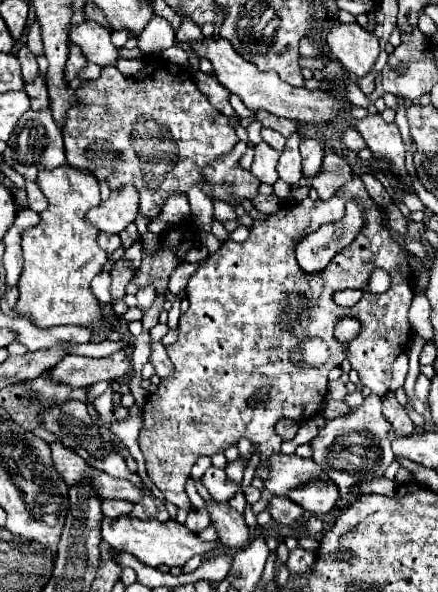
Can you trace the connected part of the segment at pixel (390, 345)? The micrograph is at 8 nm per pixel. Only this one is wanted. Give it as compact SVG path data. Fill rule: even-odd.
M355 177L351 183L347 183L345 187L341 187L341 189L339 189L331 199L327 199L327 201L321 201L321 199L319 199L319 201L311 201L311 199L307 197L307 199L303 199L301 203L293 203L293 201L291 201L291 203L283 203L283 205L279 207L279 211L277 211L275 215L271 215L267 221L255 221L255 225L253 225L253 229L251 229L251 235L249 235L249 239L247 239L245 243L235 243L235 241L231 241L231 239L225 241L225 243L221 245L221 249L219 249L215 255L209 255L205 261L201 261L201 267L199 267L197 273L189 279L189 285L187 285L187 299L189 299L189 311L187 311L185 315L181 315L181 319L179 319L179 339L177 339L177 343L173 343L173 345L167 347L167 355L169 355L169 359L171 359L171 363L173 363L173 375L169 375L167 379L161 379L159 389L157 389L157 391L149 397L149 401L143 405L143 427L141 427L141 433L139 433L139 449L141 449L143 457L145 457L145 465L147 465L147 475L149 475L149 479L151 479L153 485L165 495L165 499L167 499L169 503L173 503L175 507L185 509L185 511L191 509L191 501L189 501L189 497L187 497L187 493L185 493L185 483L187 483L187 479L191 477L191 469L193 469L193 465L197 463L199 457L203 457L203 455L211 457L211 455L215 455L215 453L221 453L221 451L225 451L227 447L237 445L237 441L239 441L241 437L247 437L247 439L257 447L255 453L261 457L259 467L257 467L257 471L255 471L255 477L259 477L261 481L267 481L267 477L269 477L269 457L275 455L275 453L279 453L281 443L283 443L283 439L273 431L273 425L275 425L279 419L283 419L283 417L293 419L293 421L307 421L307 419L313 419L313 417L319 413L319 407L321 407L319 403L323 403L323 397L327 394L329 382L328 373L333 367L337 367L343 359L349 359L349 361L351 361L351 367L359 373L361 385L363 385L363 387L369 387L371 393L375 393L375 395L379 395L379 397L385 397L385 395L391 391L389 385L391 385L393 361L397 359L399 353L403 353L403 351L407 349L405 345L407 345L409 339L411 339L411 325L409 325L407 313L409 313L409 307L411 307L411 301L413 301L413 291L411 291L411 269L409 269L409 263L407 263L407 255L405 255L405 253L401 251L401 247L391 239L389 231L387 231L385 225L381 223L381 209L371 201L371 197L367 195L365 185L363 185L363 181L361 181L359 177ZM347 201L357 201L357 203L361 205L361 209L363 209L363 219L365 219L363 229L359 231L359 235L355 237L355 241L353 241L351 245L347 245L343 251L339 251L323 271L317 271L315 275L303 273L303 269L299 267L299 263L297 263L297 259L295 259L295 247L297 247L297 243L299 243L303 237L307 237L309 233L317 231L321 225L341 219L341 217L345 215L343 209L345 209L345 205L347 205ZM377 267L385 269L385 271L391 275L393 281L391 281L391 289L389 289L389 291L385 291L383 295L363 295L361 301L359 301L355 307L351 307L351 309L343 309L343 307L335 305L335 301L333 301L333 293L335 293L335 291L341 291L341 289L361 289L361 291L367 291L367 289L369 289L369 287L367 287L369 277L371 277L371 273L373 273ZM343 317L351 317L351 319L357 319L357 321L361 323L361 331L359 331L359 335L357 335L357 343L339 343L339 341L335 339L335 335L333 335L335 323L337 323L339 319L343 319Z

